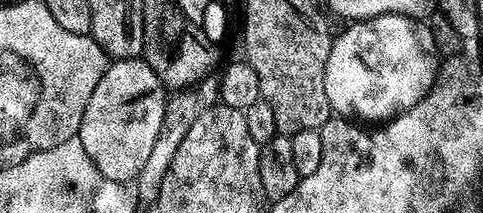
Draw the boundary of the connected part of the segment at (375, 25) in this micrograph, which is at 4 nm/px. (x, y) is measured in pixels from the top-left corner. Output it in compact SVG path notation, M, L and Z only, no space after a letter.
M375 16L372 20L348 23L347 29L332 39L329 58L325 62L325 98L329 98L332 113L360 121L386 122L401 112L401 106L408 109L425 98L435 81L437 60L432 49L423 45L415 24L414 19L405 16Z

